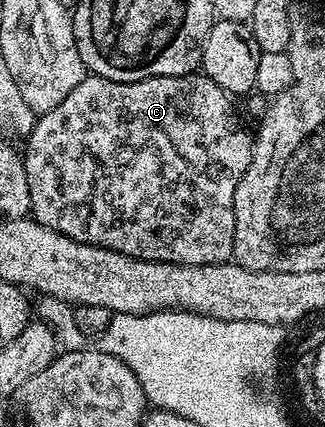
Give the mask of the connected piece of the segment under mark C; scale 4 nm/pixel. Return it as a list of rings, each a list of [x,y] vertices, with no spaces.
[[[199,71],[186,73],[183,77],[150,77],[140,81],[114,81],[94,75],[84,77],[73,91],[69,91],[69,95],[65,95],[65,99],[61,99],[61,103],[57,103],[57,107],[53,107],[53,111],[38,114],[35,126],[26,134],[27,150],[24,148],[21,156],[25,179],[29,179],[30,216],[69,239],[111,249],[142,261],[164,261],[174,265],[222,265],[230,262],[235,251],[233,195],[237,195],[237,183],[241,183],[249,167],[253,148],[252,130],[243,126],[231,101],[234,100],[224,89]]]

